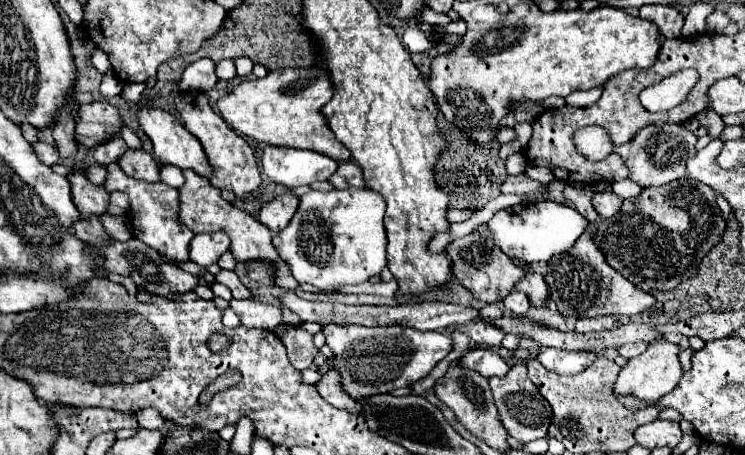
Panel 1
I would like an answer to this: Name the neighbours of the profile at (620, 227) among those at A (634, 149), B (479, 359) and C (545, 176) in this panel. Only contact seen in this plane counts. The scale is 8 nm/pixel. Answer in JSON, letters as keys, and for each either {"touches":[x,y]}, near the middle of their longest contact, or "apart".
{"A":{"touches":[665,183]},"B":"apart","C":"apart"}

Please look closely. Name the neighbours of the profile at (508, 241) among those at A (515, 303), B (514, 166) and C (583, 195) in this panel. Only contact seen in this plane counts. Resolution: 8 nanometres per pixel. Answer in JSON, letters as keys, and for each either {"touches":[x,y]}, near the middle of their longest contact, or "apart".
{"A":"apart","B":"apart","C":{"touches":[578,213]}}

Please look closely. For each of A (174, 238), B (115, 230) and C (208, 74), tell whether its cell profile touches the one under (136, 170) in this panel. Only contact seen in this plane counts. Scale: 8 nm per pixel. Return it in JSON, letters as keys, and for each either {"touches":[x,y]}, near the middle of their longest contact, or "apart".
{"A":{"touches":[135,177]},"B":"apart","C":"apart"}

